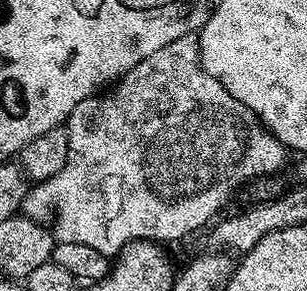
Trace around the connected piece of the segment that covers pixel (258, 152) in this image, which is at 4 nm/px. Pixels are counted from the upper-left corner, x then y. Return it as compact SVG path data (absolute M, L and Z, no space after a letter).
M192 34L183 36L179 40L171 40L171 44L167 44L167 48L159 48L159 52L151 52L151 56L147 56L147 60L139 60L139 64L135 64L135 68L131 68L122 78L118 78L112 88L83 100L83 104L79 104L75 108L75 112L71 112L65 131L69 149L67 164L63 164L63 168L59 168L59 172L55 172L55 176L30 185L21 202L21 210L26 218L33 218L37 222L44 223L48 223L49 217L53 214L51 229L57 242L88 244L91 248L96 248L97 251L110 256L120 254L121 249L129 242L170 244L169 242L175 238L181 238L184 234L199 229L200 226L207 225L206 227L208 227L222 213L220 210L232 200L233 193L240 186L247 185L246 187L248 187L258 180L268 179L270 177L268 174L275 173L284 164L285 154L287 155L286 146L272 132L262 126L260 120L251 112L251 108L247 108L247 104L235 100L235 96L231 96L231 92L227 92L227 88L223 88L223 84L219 84L219 80L215 80L201 67L201 56L197 52L197 40Z

